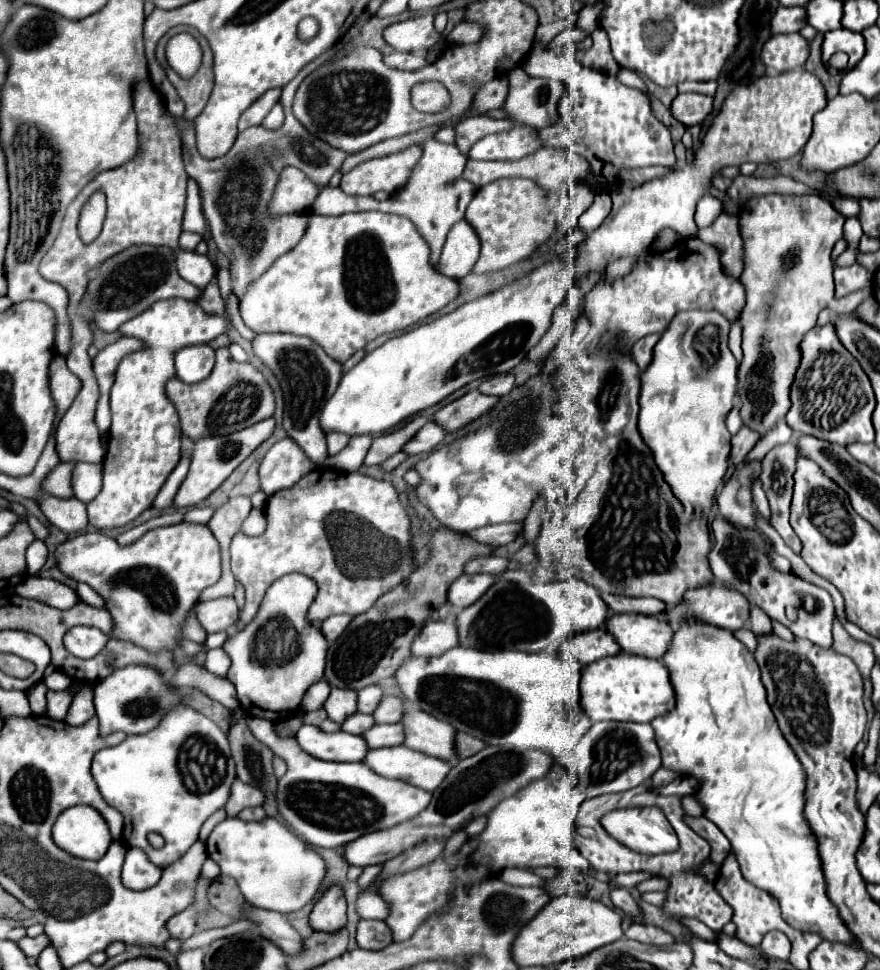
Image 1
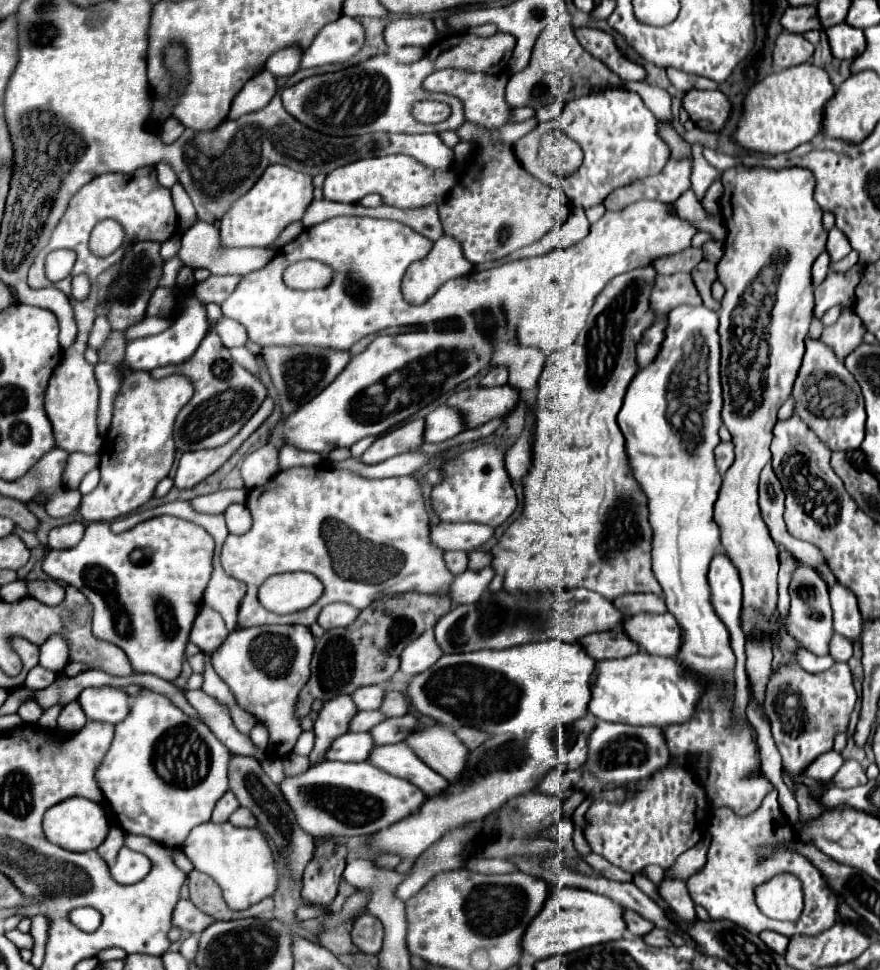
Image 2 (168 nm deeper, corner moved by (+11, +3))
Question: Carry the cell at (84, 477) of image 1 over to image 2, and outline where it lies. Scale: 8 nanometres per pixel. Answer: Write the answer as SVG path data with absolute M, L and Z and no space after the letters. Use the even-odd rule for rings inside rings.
M95 468L95 470L91 470L89 474L85 474L85 478L81 480L81 486L79 486L79 490L81 490L81 494L89 494L93 488L97 488L97 484L99 484L99 468Z

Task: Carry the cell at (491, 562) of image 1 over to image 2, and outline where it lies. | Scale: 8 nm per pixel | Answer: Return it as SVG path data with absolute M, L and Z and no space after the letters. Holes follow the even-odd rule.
M445 552L445 554L443 554L443 560L445 560L445 566L447 566L455 576L461 574L461 572L465 572L465 570L467 570L467 562L469 562L469 558L467 558L465 552Z

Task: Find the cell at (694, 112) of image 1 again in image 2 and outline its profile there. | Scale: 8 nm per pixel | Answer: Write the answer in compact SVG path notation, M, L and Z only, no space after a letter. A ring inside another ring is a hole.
M691 90L683 98L691 120L707 132L721 132L731 118L731 102L721 90Z

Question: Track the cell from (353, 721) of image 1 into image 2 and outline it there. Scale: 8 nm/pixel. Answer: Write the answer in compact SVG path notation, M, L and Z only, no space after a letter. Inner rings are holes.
M379 710L373 712L357 712L357 716L351 722L351 728L363 728L363 730L353 730L353 732L369 732L373 726L383 722L387 716Z

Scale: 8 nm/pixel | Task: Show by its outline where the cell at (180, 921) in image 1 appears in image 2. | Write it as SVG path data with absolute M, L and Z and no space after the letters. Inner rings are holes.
M179 900L177 906L175 906L175 912L173 912L173 924L179 926L181 930L187 930L187 932L193 932L193 934L199 934L203 932L207 926L211 926L215 920L207 914L203 914L191 900Z

